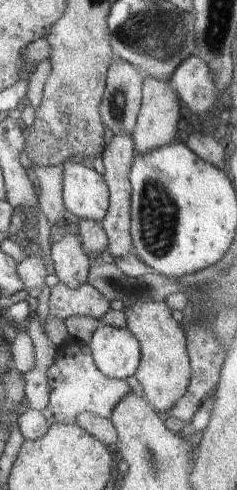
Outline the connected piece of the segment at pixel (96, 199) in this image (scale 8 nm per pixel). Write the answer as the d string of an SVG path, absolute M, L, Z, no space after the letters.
M63 163L63 203L65 209L82 220L99 224L109 208L109 189L103 175L89 163Z

